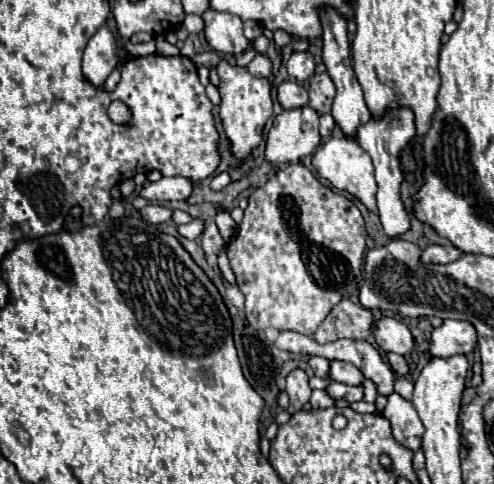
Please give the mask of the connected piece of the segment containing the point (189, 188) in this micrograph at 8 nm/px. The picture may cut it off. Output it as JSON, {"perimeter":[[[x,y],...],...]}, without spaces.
{"perimeter":[[[171,176],[161,178],[159,182],[147,182],[141,190],[141,196],[147,200],[159,200],[159,202],[175,202],[175,200],[187,200],[193,192],[193,182],[183,176]]]}

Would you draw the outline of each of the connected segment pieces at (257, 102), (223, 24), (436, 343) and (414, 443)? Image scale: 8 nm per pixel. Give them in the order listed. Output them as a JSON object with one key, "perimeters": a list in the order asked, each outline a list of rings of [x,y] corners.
{"perimeters":[[[[225,60],[219,62],[217,74],[221,78],[219,94],[221,94],[221,108],[219,116],[223,120],[223,128],[227,138],[231,140],[231,152],[243,160],[251,154],[253,148],[257,148],[263,140],[263,126],[267,118],[273,112],[273,100],[271,100],[271,82],[267,78],[257,78],[247,72],[247,68],[241,66],[229,66]]],[[[207,10],[203,14],[205,36],[215,52],[239,56],[249,48],[249,40],[243,36],[243,22],[239,16],[227,12]]],[[[445,320],[431,332],[431,354],[449,358],[455,354],[469,354],[477,344],[477,334],[469,322]]],[[[393,392],[393,396],[389,396],[389,400],[387,400],[383,416],[391,422],[393,438],[401,446],[405,446],[413,452],[417,452],[421,448],[421,436],[423,436],[425,428],[417,416],[417,410],[413,408],[413,404],[409,400],[405,400],[397,392]]]]}

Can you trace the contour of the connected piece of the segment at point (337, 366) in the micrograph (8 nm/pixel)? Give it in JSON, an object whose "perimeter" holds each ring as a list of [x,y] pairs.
{"perimeter":[[[341,360],[331,362],[331,378],[337,382],[343,382],[343,384],[349,384],[349,386],[359,386],[363,382],[361,370],[355,368],[353,364],[341,362]]]}

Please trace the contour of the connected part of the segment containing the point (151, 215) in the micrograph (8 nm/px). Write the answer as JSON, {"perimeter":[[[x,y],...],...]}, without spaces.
{"perimeter":[[[147,204],[139,212],[141,212],[141,218],[145,222],[151,222],[151,224],[161,224],[161,222],[171,220],[171,210],[167,206],[161,206],[161,204]]]}

